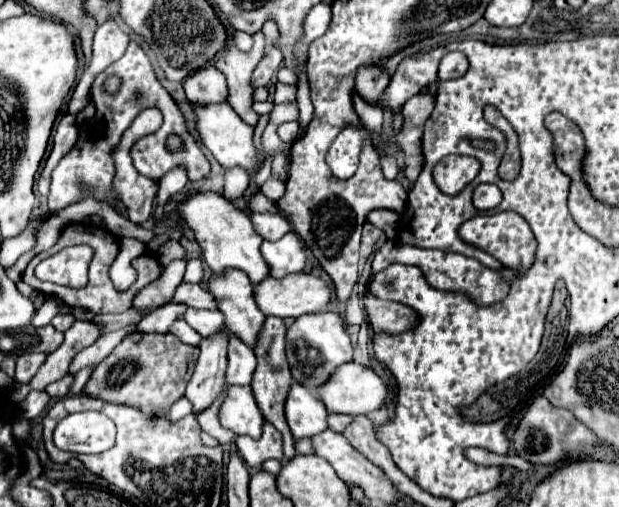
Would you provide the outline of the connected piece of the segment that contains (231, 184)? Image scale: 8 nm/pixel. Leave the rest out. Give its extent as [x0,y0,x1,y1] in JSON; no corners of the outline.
[223,165,249,201]

